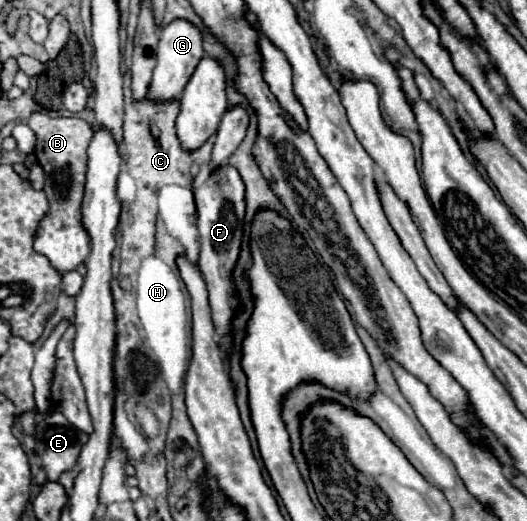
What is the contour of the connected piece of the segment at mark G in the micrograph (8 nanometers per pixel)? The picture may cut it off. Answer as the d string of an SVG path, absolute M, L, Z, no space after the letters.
M177 18L171 24L161 28L161 38L159 38L159 58L157 58L157 66L153 70L153 80L149 84L149 96L151 98L179 98L187 80L191 78L195 66L199 64L199 60L203 58L205 50L203 50L203 34L201 28L195 26L189 20Z

